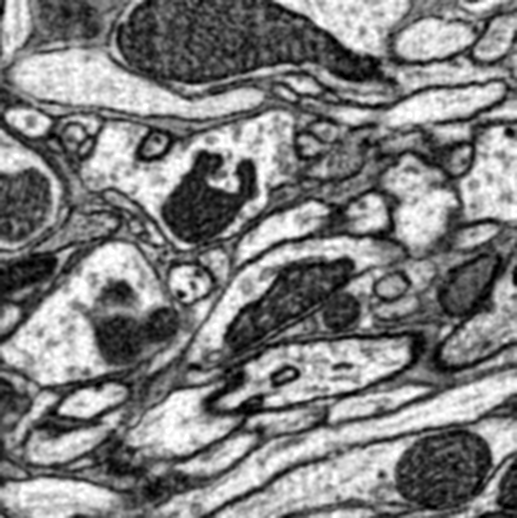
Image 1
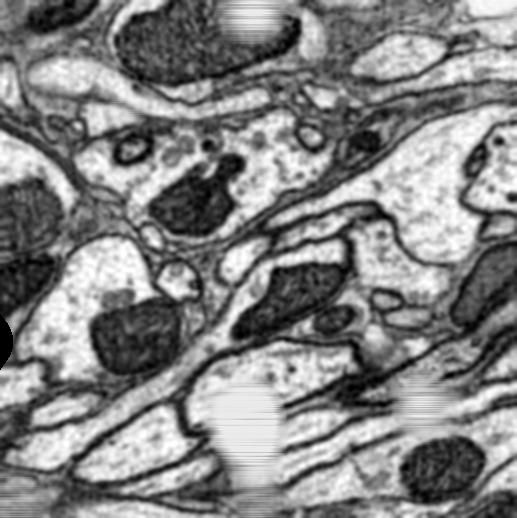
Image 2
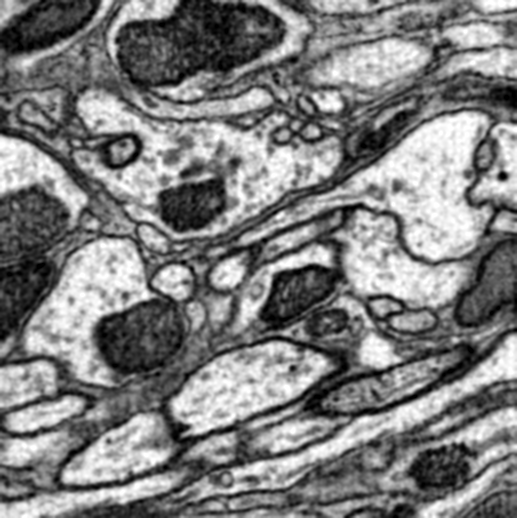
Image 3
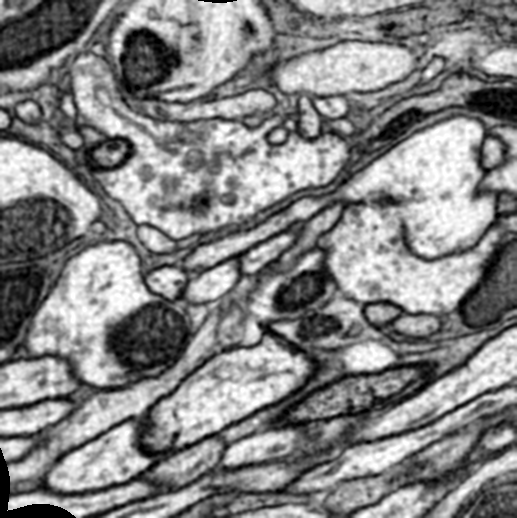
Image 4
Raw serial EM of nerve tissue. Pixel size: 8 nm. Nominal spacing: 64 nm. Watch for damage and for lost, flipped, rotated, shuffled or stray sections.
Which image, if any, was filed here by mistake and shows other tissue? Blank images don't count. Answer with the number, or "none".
none

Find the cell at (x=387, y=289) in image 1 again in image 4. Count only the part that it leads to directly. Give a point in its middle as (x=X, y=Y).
(x=381, y=314)

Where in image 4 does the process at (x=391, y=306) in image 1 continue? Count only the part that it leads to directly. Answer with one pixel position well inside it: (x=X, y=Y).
(x=418, y=327)

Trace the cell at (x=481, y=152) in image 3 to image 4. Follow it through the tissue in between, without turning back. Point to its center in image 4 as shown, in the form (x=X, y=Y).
(x=494, y=153)

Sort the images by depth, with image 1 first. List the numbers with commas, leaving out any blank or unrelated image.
1, 2, 3, 4

